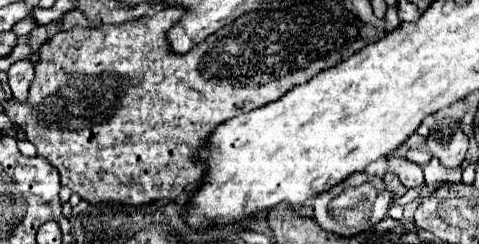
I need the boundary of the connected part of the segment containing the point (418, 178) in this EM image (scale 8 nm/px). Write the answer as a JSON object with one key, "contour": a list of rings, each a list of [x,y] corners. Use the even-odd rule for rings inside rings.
{"contour":[[[388,158],[388,168],[390,172],[394,172],[402,184],[410,190],[410,188],[424,188],[424,174],[422,168],[410,160],[402,160],[402,158]]]}

